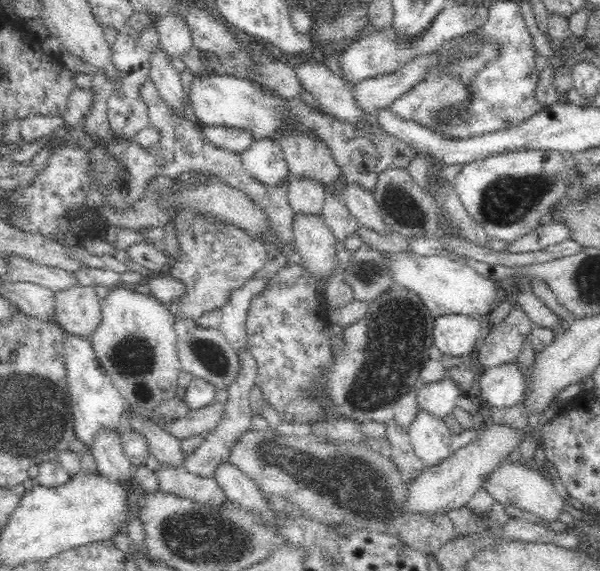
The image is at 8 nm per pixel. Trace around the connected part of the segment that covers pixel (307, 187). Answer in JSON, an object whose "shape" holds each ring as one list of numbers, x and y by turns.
{"shape":[[293,177,288,187,288,203,295,218,320,217,326,195,313,183]]}

